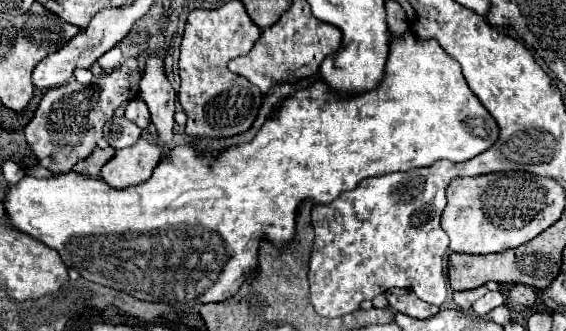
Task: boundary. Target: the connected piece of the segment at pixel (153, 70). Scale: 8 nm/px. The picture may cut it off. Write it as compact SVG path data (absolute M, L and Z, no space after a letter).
M149 57L145 75L139 85L139 97L147 103L155 133L161 141L161 147L167 147L173 141L173 113L175 113L175 91L165 77L163 59Z

